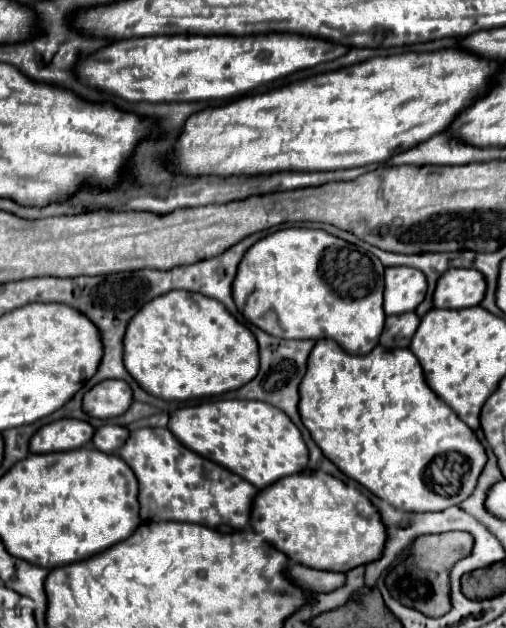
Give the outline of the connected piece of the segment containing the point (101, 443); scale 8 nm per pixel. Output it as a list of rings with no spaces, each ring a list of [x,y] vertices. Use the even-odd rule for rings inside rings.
[[[104,425],[96,431],[92,445],[104,453],[116,453],[122,447],[122,443],[126,443],[128,435],[130,431],[122,425]]]

